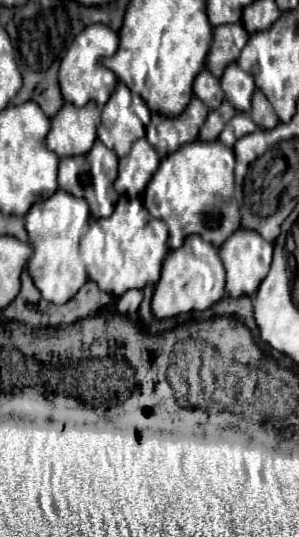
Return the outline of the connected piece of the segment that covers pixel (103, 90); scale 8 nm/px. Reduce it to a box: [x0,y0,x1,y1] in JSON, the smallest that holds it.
[59,23,119,107]

